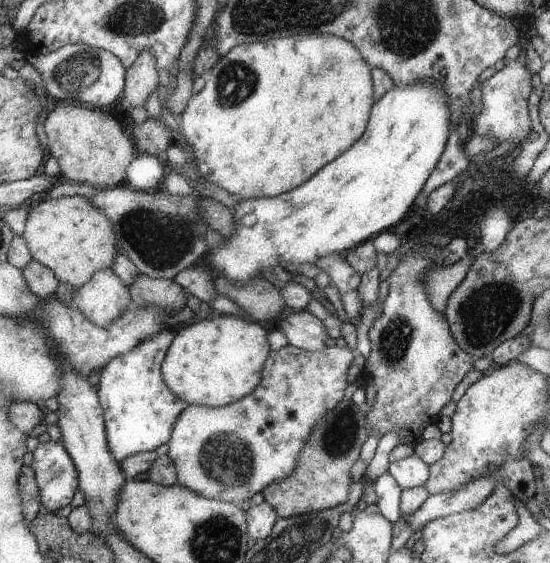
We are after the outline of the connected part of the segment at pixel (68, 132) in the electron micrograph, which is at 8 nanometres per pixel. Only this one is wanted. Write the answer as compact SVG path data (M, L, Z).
M62 101L54 105L42 125L48 137L50 155L60 163L60 181L90 185L98 191L114 189L114 185L124 181L124 169L134 161L134 149L130 139L122 133L118 121L104 113L104 109L86 109Z

